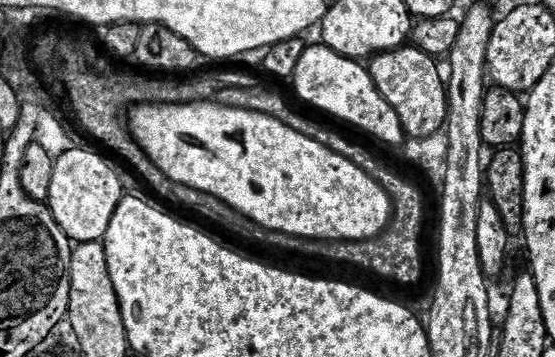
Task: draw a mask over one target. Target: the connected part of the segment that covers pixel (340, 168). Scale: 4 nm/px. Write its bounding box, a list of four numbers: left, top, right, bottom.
[128,102,392,242]

